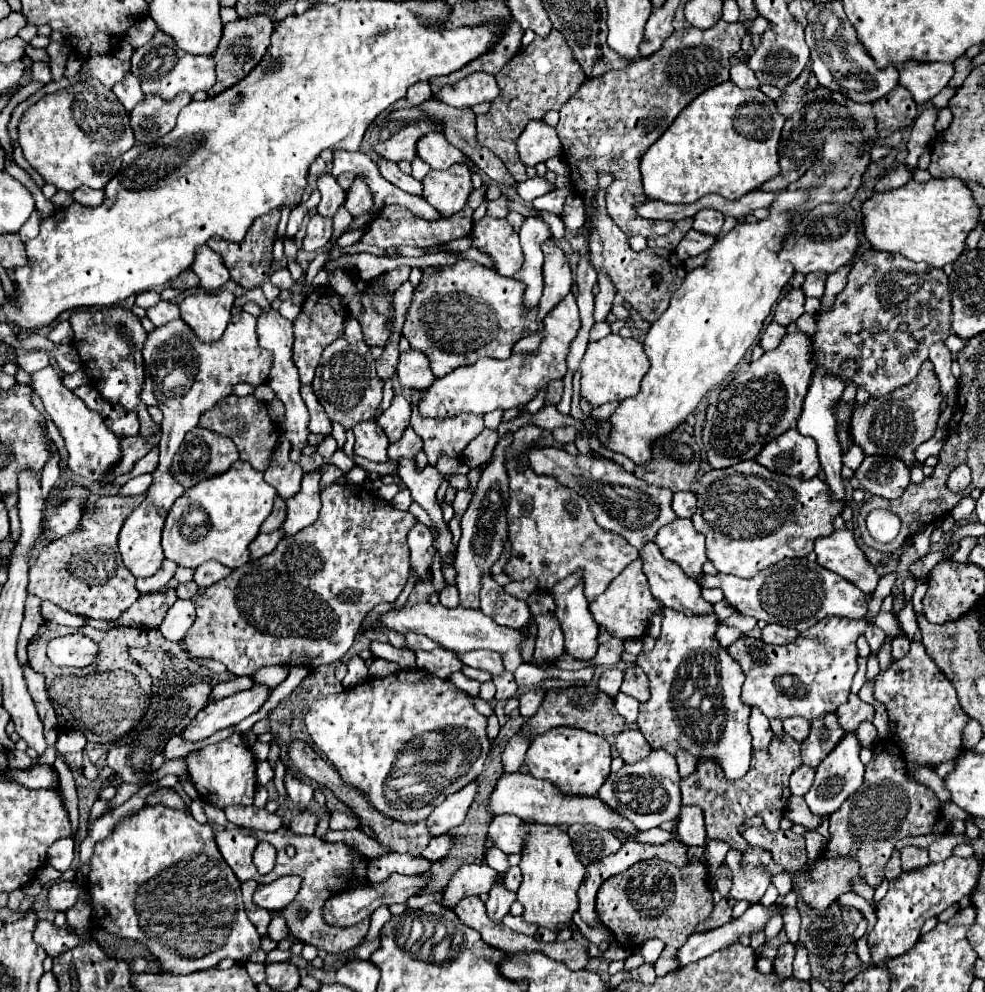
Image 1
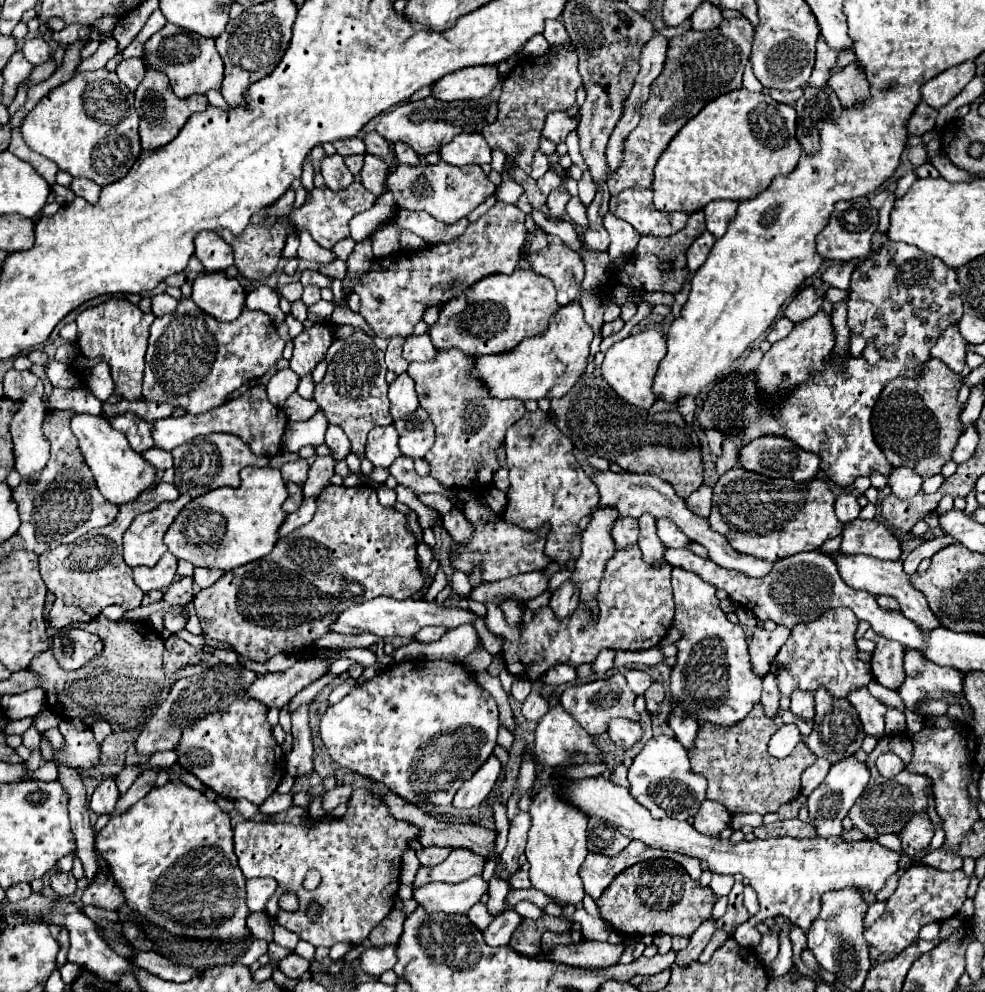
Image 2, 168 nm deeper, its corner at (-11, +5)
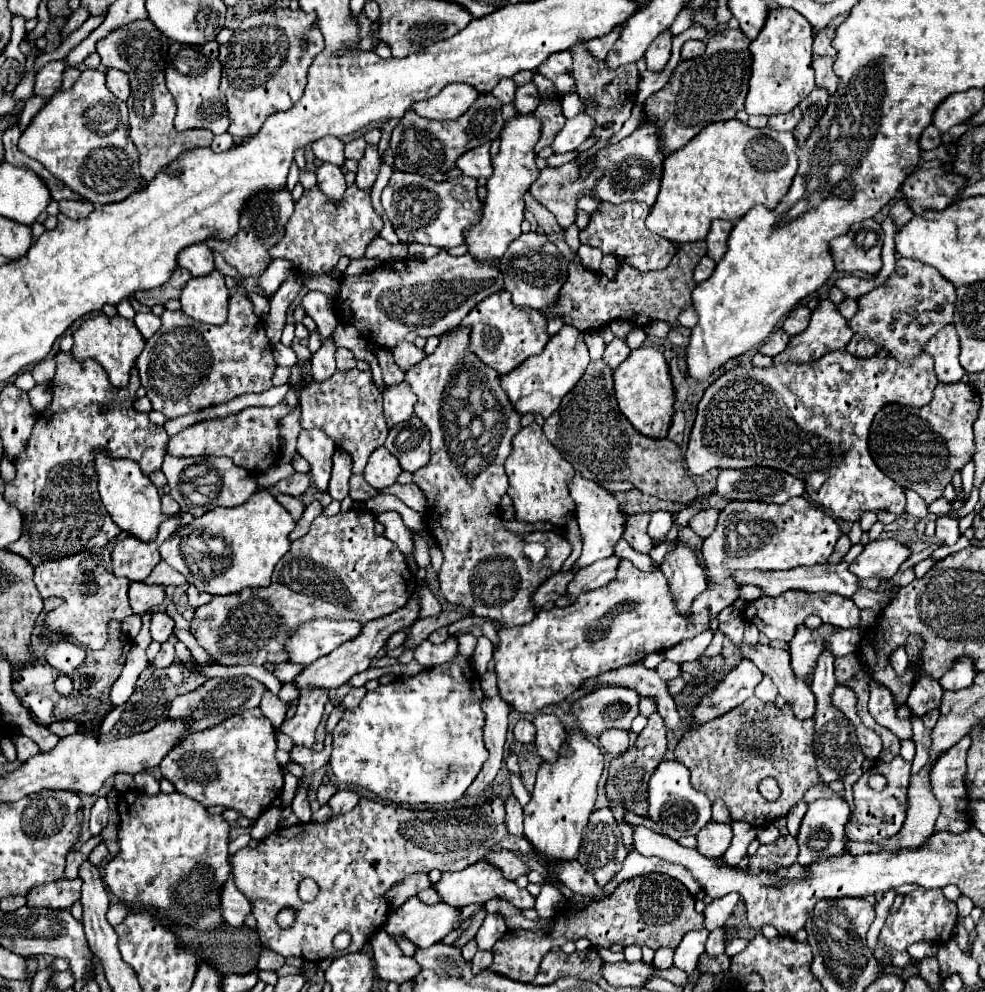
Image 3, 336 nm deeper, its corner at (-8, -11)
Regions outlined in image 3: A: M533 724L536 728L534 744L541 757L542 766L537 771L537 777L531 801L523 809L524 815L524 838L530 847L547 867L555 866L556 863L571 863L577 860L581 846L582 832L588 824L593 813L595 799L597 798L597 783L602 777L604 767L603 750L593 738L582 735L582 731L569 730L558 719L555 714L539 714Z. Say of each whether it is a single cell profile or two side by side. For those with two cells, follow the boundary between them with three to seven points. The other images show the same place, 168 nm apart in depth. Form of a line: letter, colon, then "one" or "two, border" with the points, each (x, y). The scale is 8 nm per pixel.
A: two, border (567, 731), (564, 744), (560, 748), (555, 761), (552, 763), (542, 763)

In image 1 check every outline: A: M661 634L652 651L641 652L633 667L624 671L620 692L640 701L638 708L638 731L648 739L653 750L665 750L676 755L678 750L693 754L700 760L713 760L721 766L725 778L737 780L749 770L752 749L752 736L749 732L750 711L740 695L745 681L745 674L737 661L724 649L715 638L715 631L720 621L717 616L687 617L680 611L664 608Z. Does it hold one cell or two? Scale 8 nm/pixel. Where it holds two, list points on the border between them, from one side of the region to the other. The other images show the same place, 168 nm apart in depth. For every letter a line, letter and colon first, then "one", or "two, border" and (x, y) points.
A: two, border (636, 663), (649, 682), (649, 696), (646, 700), (640, 702)

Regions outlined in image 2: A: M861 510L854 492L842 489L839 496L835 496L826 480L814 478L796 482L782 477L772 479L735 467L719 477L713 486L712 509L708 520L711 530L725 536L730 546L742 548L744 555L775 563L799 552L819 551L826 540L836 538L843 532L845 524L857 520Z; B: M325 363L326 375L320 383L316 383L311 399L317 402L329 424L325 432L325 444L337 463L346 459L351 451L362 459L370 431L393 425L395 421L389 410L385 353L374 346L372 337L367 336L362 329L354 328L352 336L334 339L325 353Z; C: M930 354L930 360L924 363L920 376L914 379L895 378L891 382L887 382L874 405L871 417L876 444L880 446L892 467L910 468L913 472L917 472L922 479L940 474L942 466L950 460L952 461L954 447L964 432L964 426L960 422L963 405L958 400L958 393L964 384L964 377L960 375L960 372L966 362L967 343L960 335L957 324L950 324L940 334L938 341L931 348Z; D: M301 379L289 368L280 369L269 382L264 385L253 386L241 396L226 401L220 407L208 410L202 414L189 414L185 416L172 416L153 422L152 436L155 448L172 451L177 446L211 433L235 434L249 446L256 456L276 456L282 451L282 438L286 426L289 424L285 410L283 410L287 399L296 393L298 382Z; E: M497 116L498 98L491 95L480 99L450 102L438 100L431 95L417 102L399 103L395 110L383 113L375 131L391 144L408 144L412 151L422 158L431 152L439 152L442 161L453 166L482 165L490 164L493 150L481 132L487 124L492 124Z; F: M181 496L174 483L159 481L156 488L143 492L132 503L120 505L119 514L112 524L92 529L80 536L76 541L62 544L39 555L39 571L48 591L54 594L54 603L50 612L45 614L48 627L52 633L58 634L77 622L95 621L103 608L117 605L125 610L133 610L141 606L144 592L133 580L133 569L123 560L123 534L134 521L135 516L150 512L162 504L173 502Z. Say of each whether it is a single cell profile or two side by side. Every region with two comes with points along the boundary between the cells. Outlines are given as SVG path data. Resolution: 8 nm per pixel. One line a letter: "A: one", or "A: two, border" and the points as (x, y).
A: two, border (837, 496), (834, 502), (834, 511), (844, 524)
B: two, border (329, 425), (332, 424), (341, 429), (350, 443), (351, 450)
C: two, border (931, 357), (941, 359), (950, 368), (959, 373)
D: two, border (265, 386), (267, 397), (275, 405), (282, 408)
E: two, border (480, 133), (460, 133), (448, 141), (439, 151)
F: one

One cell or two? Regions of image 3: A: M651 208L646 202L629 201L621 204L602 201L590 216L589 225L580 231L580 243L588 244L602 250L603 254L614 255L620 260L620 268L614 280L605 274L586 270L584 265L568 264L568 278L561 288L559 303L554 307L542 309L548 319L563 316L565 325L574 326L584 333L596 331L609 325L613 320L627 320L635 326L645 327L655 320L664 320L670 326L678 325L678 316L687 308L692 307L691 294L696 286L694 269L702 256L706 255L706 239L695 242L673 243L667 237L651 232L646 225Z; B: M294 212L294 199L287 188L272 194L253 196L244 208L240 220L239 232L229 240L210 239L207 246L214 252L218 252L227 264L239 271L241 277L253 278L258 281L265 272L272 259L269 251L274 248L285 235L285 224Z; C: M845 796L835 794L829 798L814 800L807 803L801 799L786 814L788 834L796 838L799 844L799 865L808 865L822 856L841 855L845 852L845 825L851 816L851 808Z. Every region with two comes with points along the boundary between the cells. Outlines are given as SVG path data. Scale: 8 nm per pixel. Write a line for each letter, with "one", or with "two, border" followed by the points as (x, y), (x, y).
A: two, border (677, 244), (676, 251), (660, 271), (642, 271), (633, 265), (621, 263)
B: one
C: two, border (808, 803), (806, 805), (806, 812), (800, 821), (796, 837)

